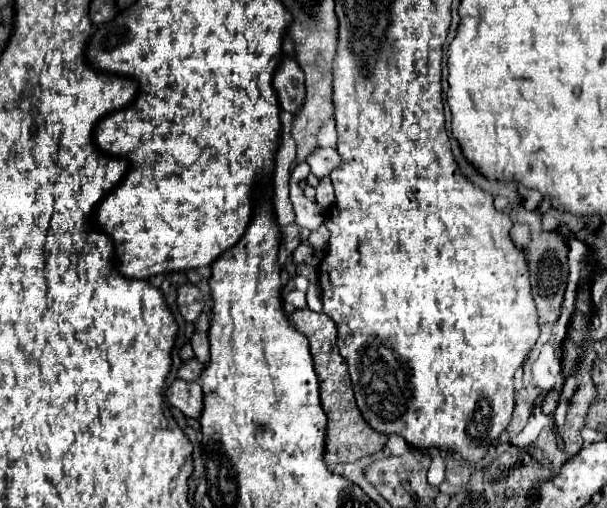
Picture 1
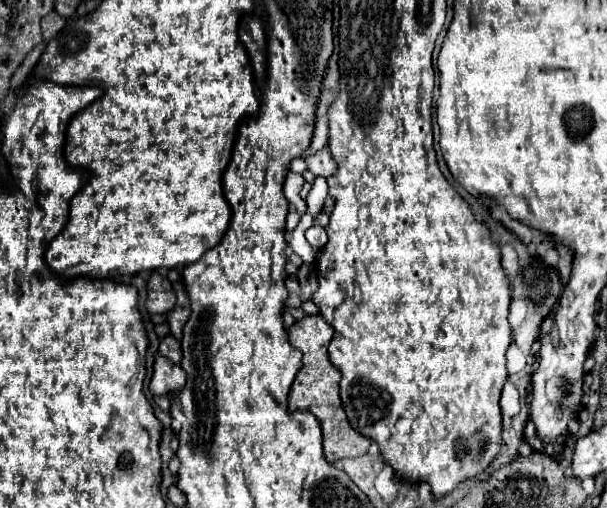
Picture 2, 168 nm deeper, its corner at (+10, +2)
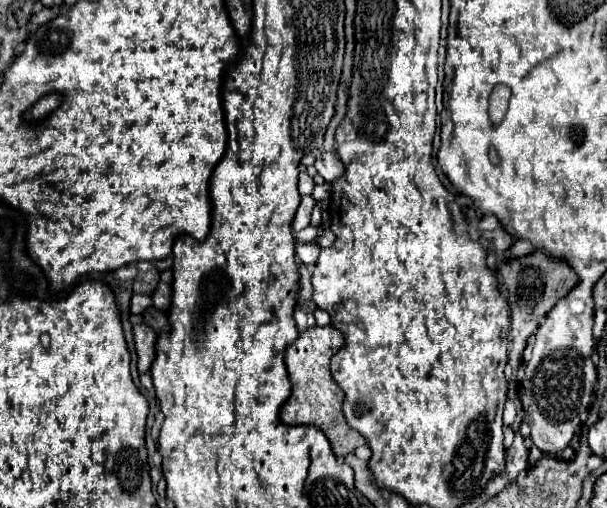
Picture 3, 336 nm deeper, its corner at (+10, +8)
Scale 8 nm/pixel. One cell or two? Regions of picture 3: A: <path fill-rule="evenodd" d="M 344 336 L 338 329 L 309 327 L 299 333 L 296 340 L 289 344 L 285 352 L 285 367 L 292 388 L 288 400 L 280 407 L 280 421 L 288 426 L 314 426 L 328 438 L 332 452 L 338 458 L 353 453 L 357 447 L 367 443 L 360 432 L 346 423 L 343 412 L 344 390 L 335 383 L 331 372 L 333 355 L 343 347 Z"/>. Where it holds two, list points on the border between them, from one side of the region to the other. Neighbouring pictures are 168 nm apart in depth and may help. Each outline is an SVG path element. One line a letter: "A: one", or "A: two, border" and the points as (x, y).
A: one

